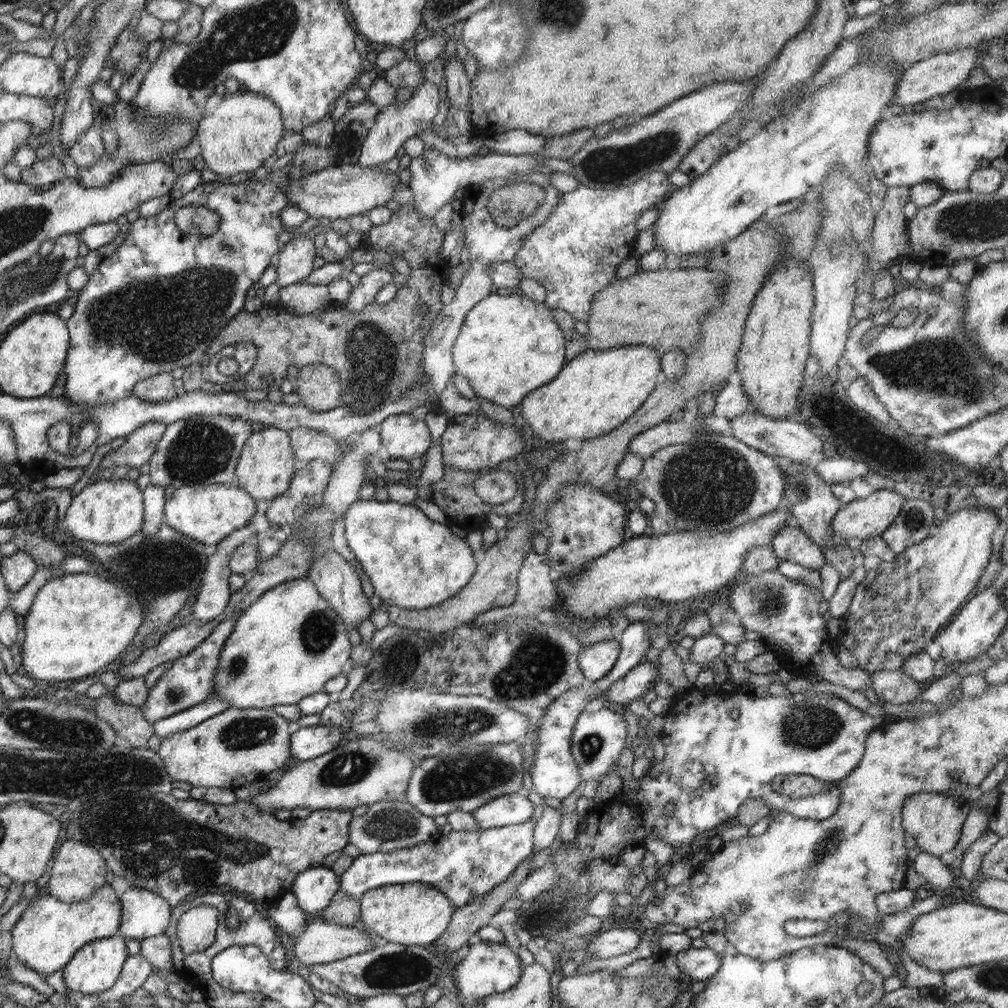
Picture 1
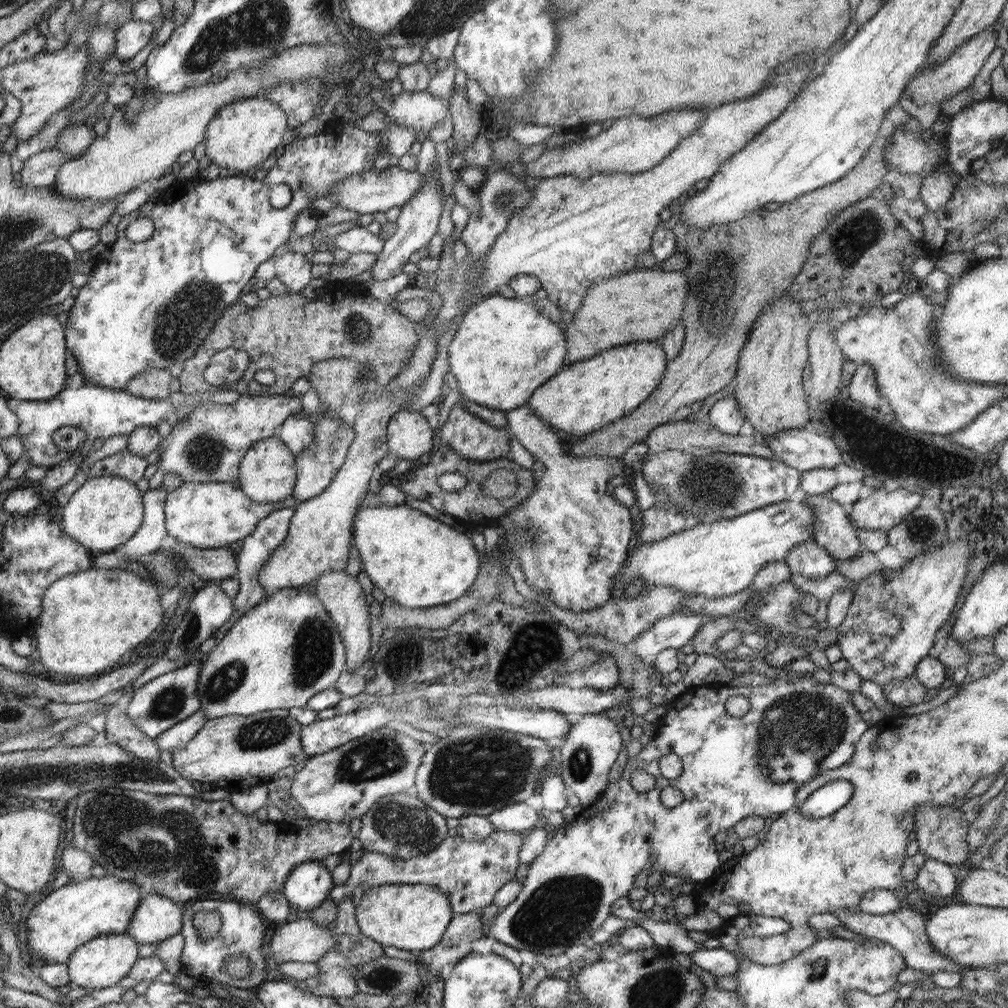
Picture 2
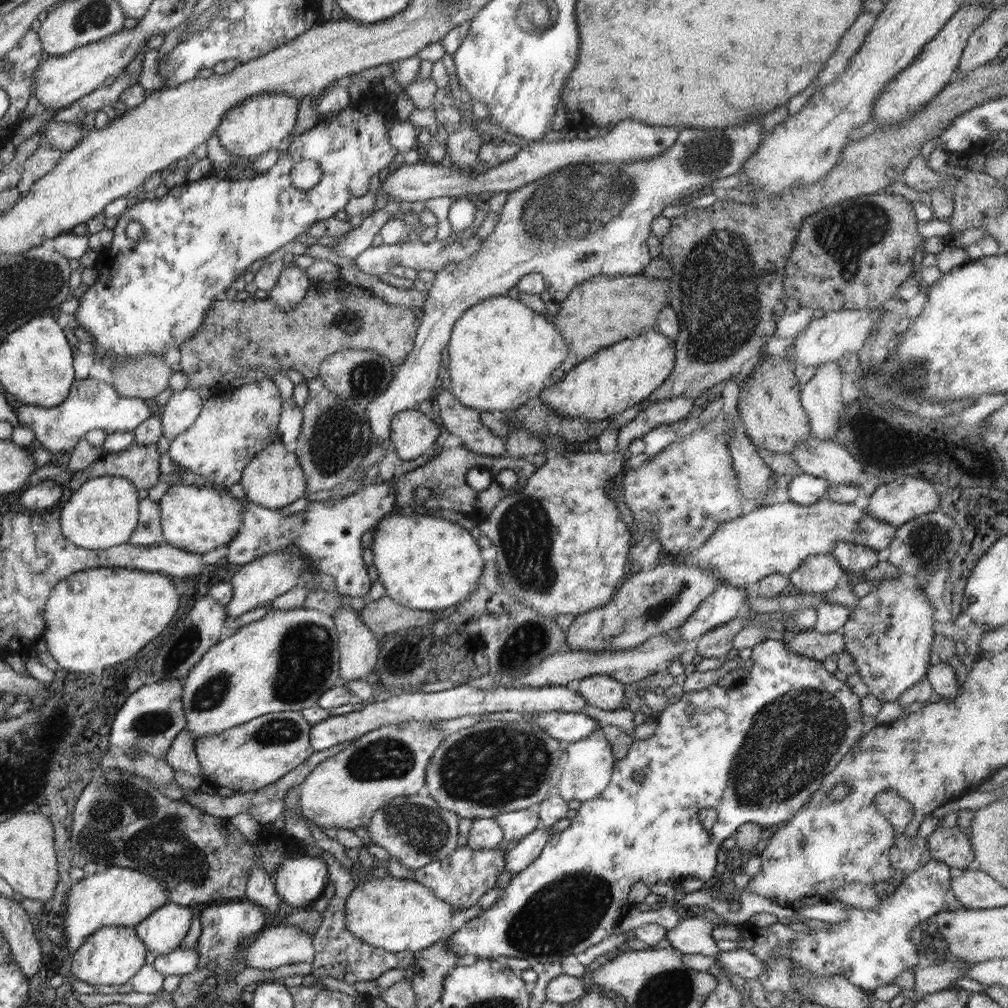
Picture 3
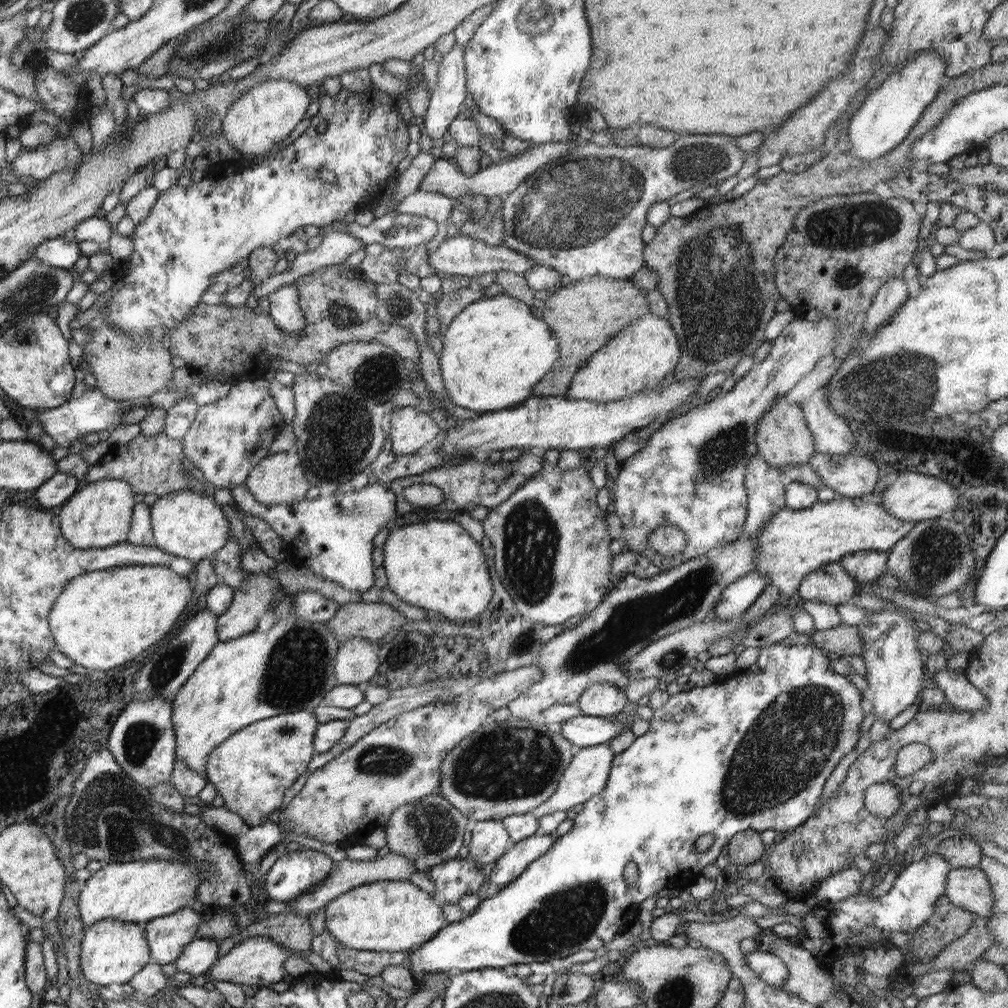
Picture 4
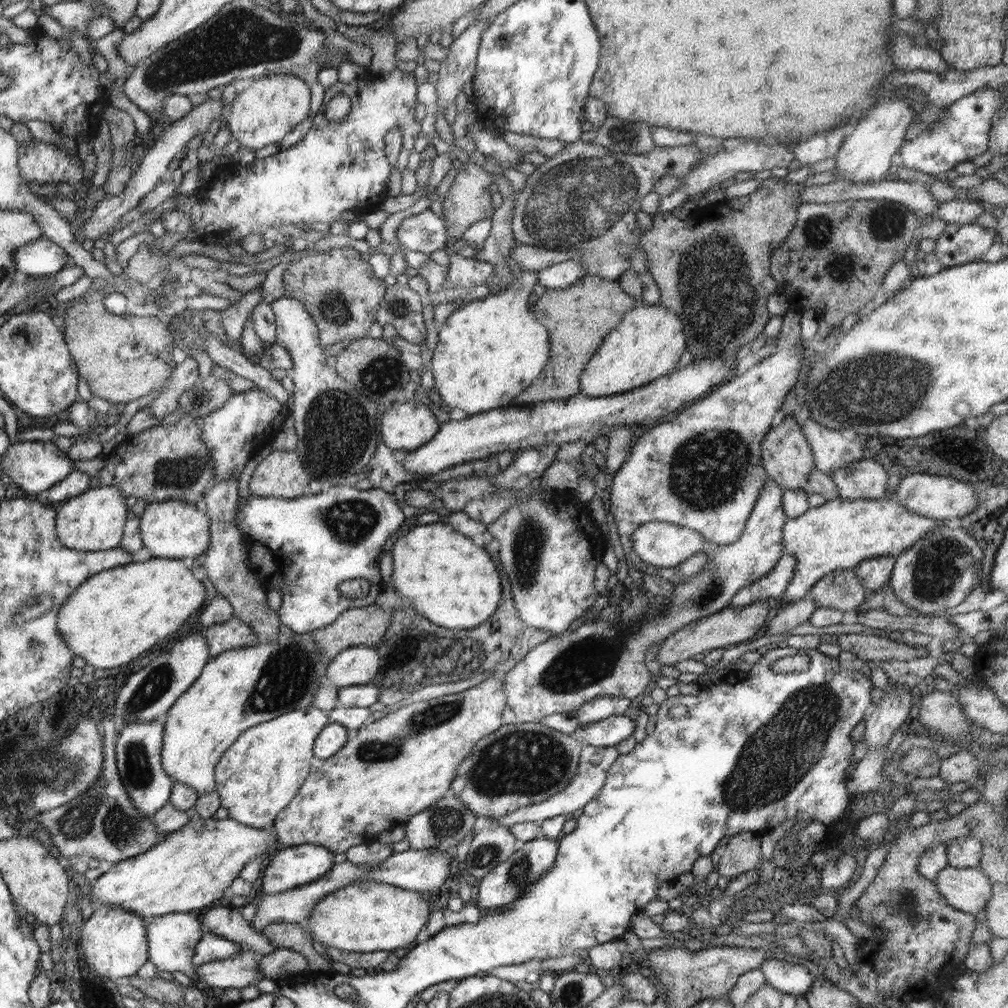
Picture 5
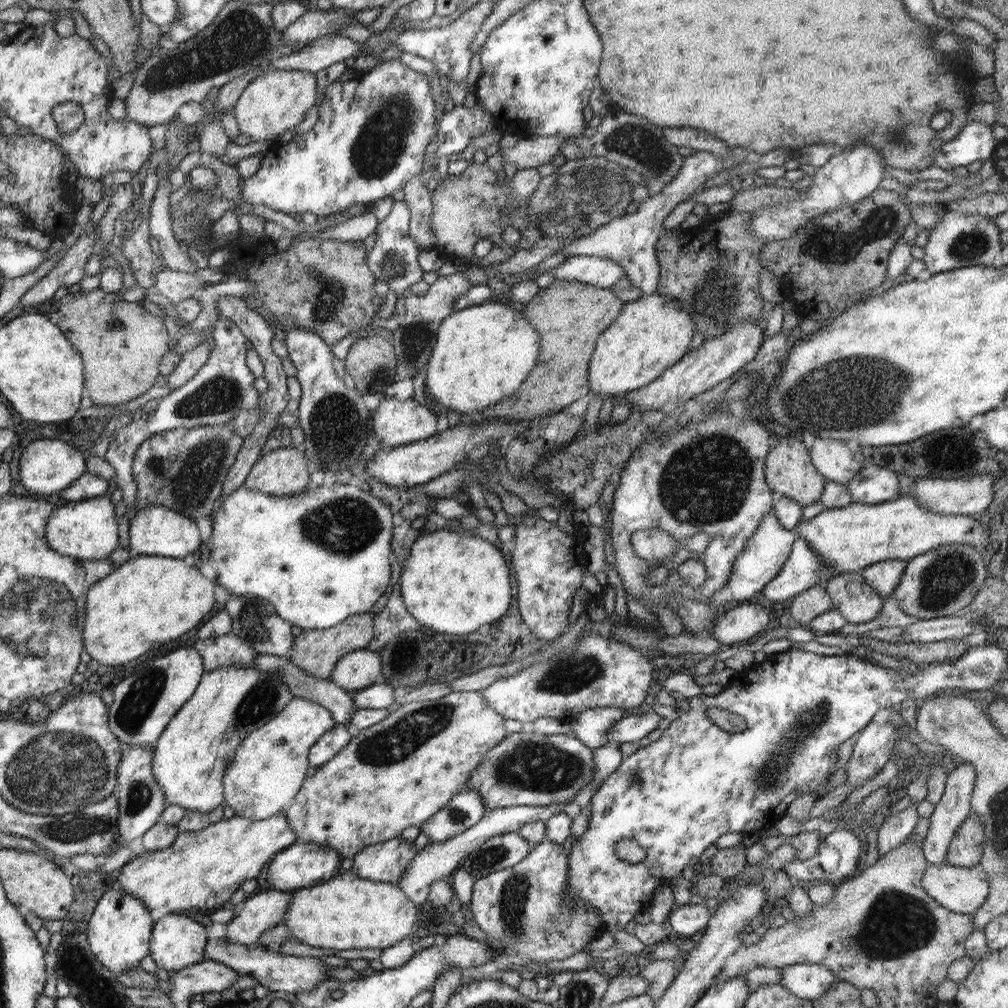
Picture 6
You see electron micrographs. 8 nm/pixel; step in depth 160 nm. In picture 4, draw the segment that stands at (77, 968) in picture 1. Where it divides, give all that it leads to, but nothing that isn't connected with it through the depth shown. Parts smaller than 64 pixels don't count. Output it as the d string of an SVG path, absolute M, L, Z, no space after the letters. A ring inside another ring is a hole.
M99 920L86 927L81 940L80 966L85 979L100 987L117 982L126 984L142 968L152 962L152 950L144 938L144 923L122 922L121 920Z

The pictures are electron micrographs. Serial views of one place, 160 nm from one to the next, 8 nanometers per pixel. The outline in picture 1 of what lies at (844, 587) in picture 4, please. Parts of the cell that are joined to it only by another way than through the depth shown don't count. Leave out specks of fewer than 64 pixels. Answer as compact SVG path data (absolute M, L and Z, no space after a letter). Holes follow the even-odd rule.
M794 523L774 533L771 547L780 561L787 560L813 569L819 569L826 564L823 548Z

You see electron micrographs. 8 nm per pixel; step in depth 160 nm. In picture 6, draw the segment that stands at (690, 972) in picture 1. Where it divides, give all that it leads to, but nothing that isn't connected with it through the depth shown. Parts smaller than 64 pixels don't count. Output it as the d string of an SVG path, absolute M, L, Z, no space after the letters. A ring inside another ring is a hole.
M793 964L781 967L779 983L794 996L804 1000L817 999L837 978L820 964Z

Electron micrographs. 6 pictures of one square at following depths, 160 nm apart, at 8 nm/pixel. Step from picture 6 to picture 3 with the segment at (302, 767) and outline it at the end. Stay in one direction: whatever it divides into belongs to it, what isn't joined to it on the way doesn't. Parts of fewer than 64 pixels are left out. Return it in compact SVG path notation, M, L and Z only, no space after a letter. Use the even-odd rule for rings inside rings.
M296 711L271 712L246 724L208 735L195 742L195 754L207 783L247 793L276 782L314 753L310 748L310 723Z

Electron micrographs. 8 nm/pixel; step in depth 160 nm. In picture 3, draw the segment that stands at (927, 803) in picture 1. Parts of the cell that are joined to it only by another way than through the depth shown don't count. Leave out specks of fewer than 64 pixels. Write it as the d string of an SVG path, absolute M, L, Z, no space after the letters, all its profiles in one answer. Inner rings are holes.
M938 824L938 827L926 836L926 842L932 859L939 860L949 867L967 869L967 866L974 860L973 848L968 832L963 832L960 827L945 828Z

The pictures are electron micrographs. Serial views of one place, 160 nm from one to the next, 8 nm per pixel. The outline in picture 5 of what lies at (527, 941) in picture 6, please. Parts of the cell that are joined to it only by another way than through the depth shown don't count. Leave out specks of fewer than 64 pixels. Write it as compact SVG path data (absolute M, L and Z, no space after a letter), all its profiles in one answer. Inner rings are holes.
M544 836L520 844L518 850L514 851L506 862L498 864L484 878L481 878L478 898L476 898L481 914L499 911L514 904L526 892L526 889L554 864L558 847L557 839L550 840Z

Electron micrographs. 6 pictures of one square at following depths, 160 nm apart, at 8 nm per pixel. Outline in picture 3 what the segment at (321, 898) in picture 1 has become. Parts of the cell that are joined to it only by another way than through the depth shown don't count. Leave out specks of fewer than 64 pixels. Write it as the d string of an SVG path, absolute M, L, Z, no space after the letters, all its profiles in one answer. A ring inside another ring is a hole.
M299 854L287 858L275 872L274 888L282 901L301 909L321 898L329 881L324 860Z

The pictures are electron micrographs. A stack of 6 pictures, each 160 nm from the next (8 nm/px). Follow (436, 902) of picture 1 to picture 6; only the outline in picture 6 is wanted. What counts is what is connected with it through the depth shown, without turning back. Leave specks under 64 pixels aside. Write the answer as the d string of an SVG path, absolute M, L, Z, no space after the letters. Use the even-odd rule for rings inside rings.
M351 870L290 895L291 904L282 923L300 943L310 946L336 950L385 949L411 936L417 924L418 907L397 885L364 880Z

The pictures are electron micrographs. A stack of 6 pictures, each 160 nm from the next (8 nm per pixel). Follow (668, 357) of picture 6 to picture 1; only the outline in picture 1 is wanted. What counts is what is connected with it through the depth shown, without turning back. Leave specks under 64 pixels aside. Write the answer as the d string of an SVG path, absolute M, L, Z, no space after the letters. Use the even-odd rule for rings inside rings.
M646 346L586 349L566 362L558 376L529 392L520 404L528 437L563 443L568 438L590 440L620 426L634 415L662 377L661 358Z

